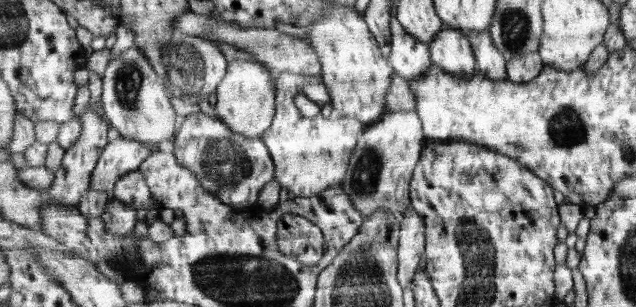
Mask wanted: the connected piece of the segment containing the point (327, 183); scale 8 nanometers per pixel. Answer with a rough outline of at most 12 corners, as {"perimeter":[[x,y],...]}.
{"perimeter":[[280,73],[262,138],[291,196],[341,184],[359,118],[307,119],[294,98],[327,92],[316,76]]}

